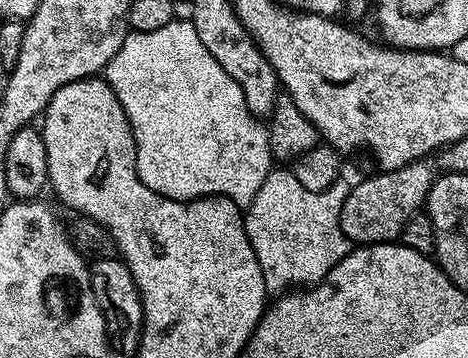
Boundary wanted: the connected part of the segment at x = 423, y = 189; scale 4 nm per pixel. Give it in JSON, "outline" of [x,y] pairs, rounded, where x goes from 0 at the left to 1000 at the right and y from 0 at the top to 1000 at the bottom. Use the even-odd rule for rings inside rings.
{"outline":[[[897,444],[865,466],[823,472],[803,486],[803,494],[780,497],[769,517],[752,514],[729,578],[729,645],[737,645],[741,670],[761,687],[850,676],[861,659],[865,623],[906,581],[934,475],[921,444]]]}

